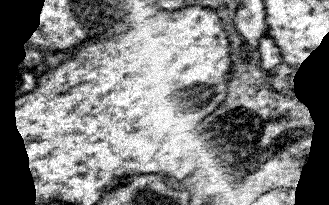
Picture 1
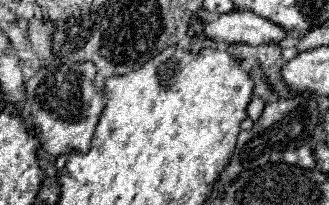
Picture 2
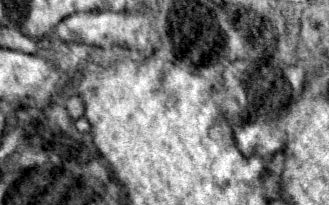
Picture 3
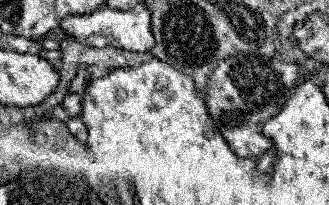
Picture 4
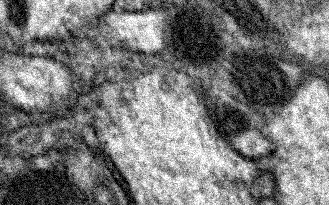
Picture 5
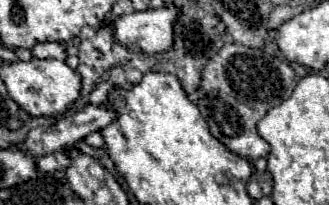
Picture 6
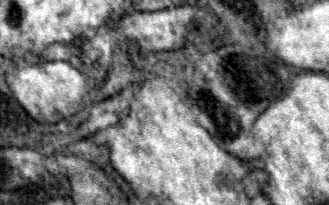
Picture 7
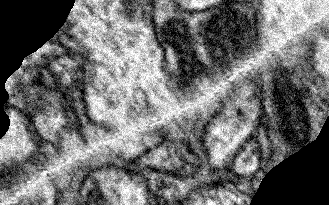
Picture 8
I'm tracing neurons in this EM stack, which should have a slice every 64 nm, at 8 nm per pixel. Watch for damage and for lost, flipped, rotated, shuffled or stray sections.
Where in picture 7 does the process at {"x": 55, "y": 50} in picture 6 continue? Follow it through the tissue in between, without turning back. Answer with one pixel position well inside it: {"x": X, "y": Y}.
{"x": 56, "y": 52}

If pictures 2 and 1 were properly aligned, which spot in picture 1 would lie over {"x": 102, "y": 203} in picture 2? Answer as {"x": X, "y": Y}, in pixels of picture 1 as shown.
{"x": 57, "y": 152}

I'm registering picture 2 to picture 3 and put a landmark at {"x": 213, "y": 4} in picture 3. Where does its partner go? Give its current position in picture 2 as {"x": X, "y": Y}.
{"x": 115, "y": 4}

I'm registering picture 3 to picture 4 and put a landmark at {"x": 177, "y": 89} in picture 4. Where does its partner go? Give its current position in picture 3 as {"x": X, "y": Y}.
{"x": 183, "y": 90}

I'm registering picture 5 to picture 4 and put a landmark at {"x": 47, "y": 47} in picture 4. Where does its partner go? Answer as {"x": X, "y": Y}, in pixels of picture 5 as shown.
{"x": 53, "y": 48}

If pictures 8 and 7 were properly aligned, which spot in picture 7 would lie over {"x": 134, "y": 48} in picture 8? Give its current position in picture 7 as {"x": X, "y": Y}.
{"x": 194, "y": 157}

